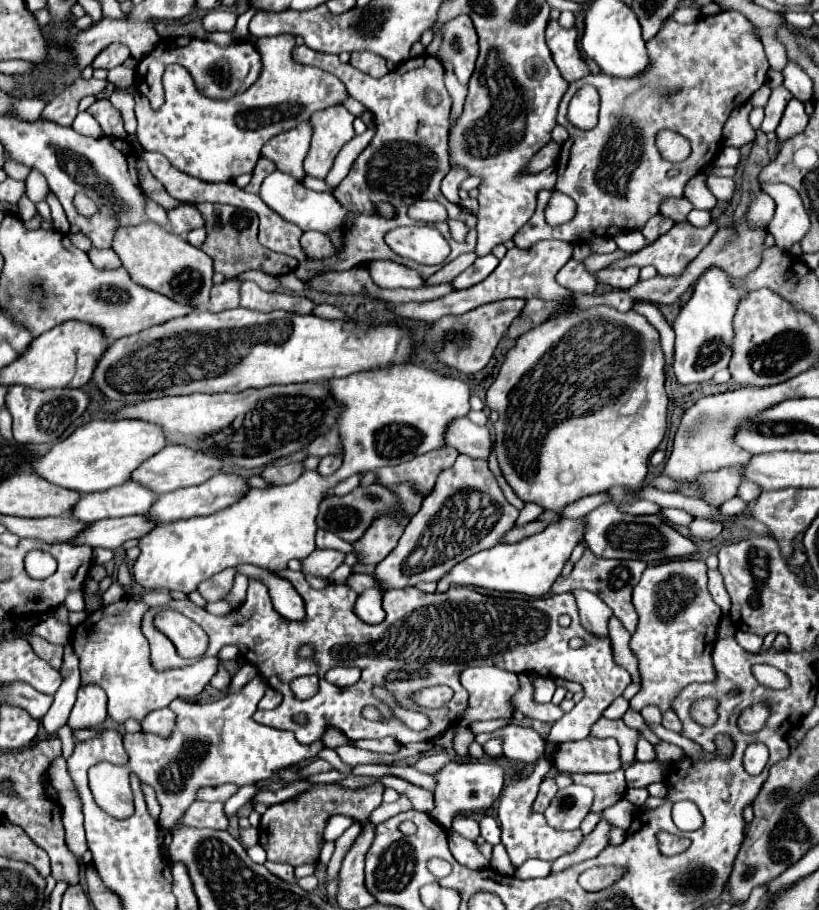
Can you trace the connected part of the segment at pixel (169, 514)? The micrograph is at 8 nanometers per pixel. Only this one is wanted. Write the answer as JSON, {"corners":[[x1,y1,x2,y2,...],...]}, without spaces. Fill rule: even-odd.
{"corners":[[215,474,215,478,211,478,211,482,203,482,203,486,191,486,187,490,175,490,175,492,157,496,157,500,151,504,151,510,145,516,155,524,177,522,177,520,193,518,193,516,209,516,209,514,215,514,215,512,231,506,245,492,247,492,247,484,243,478,239,478,235,474]]}

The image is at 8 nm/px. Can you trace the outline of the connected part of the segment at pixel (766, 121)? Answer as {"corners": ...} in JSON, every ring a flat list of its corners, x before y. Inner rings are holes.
{"corners":[[779,86,771,92,771,98,765,106,765,118,761,122,763,132,775,132,775,128,783,116,783,110,791,98,793,98,793,94,785,86]]}

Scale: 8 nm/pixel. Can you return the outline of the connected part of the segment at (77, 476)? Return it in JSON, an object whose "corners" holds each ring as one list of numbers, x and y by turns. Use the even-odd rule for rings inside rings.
{"corners":[[91,420,81,424,71,436,53,444,53,448,33,462,33,472,43,480,83,492,109,490,105,486,119,486,129,480,131,472,147,458,157,454,165,446,163,432,159,426,153,426,143,420],[83,484,83,486,75,486]]}

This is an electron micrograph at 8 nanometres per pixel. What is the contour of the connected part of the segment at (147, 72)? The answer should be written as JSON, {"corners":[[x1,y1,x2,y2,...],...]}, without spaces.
{"corners":[[163,38,147,58,143,58,137,68,135,68,135,88,149,98,153,108,159,108,163,104,163,86,161,86,161,76,167,64,181,64,189,70,189,74,195,80,195,86,201,94,207,98,233,98,235,94,243,92,249,88,261,72,261,56,251,44,239,44,235,42,233,46,221,48,213,42,199,40,199,38]]}

